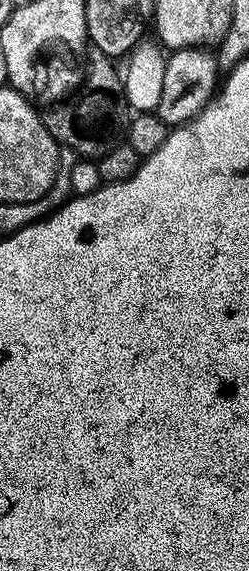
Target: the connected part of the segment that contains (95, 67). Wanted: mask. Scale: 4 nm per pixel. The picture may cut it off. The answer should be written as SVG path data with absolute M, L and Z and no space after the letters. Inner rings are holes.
M91 49L85 59L85 74L77 93L66 101L48 106L42 112L45 129L59 144L60 148L82 157L84 160L98 161L105 153L124 142L129 122L129 108L123 92L123 75L120 68L102 52Z

